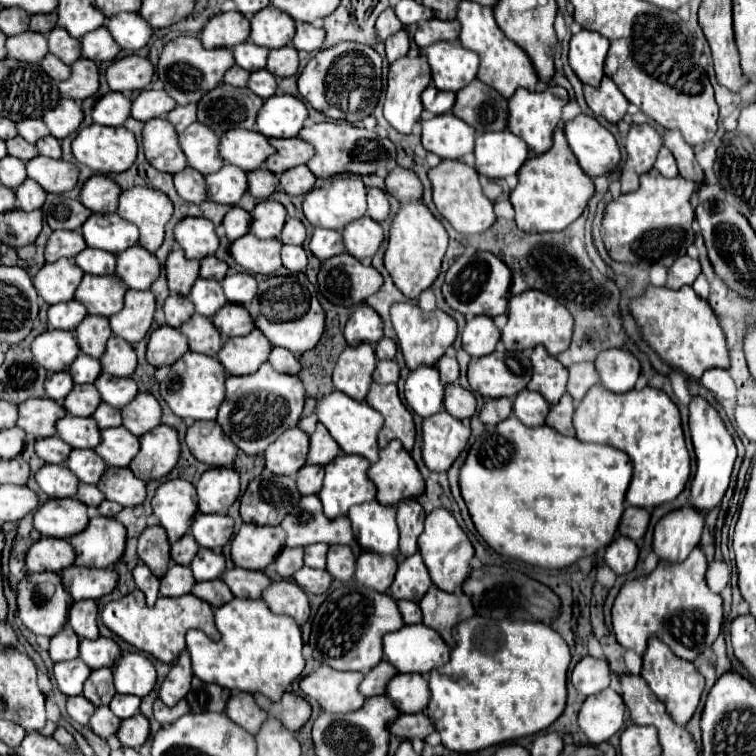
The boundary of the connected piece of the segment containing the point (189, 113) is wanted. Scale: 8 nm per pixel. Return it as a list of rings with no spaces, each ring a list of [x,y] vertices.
[[[177,105],[173,111],[167,113],[167,119],[175,127],[175,131],[181,133],[181,131],[185,131],[187,125],[191,125],[191,123],[197,121],[195,113],[197,113],[197,107],[195,105],[183,105],[183,107]]]

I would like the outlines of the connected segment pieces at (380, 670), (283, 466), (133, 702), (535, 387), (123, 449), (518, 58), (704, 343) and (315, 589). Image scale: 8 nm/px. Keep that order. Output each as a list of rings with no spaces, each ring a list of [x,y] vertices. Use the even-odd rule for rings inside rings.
[[[381,661],[377,667],[373,667],[365,679],[361,681],[359,685],[359,691],[365,695],[365,697],[373,697],[373,695],[383,695],[385,693],[385,685],[387,681],[395,675],[395,667],[389,663],[389,661]]]
[[[287,429],[265,451],[265,469],[275,475],[295,475],[307,459],[309,437],[299,429]]]
[[[117,693],[109,707],[119,719],[127,719],[139,711],[139,703],[141,703],[141,699],[135,695],[119,695]]]
[[[543,345],[533,349],[531,363],[533,363],[533,377],[527,385],[529,391],[541,393],[547,399],[547,403],[555,405],[565,393],[567,369],[555,357],[547,355]]]
[[[125,427],[103,429],[101,443],[95,447],[95,453],[111,467],[127,467],[139,451],[139,439],[131,435]]]
[[[461,1],[457,7],[457,19],[461,23],[461,33],[459,33],[459,43],[465,49],[471,49],[475,53],[479,53],[481,57],[481,67],[477,73],[477,79],[487,83],[489,87],[495,87],[503,97],[511,97],[515,93],[515,89],[525,87],[525,89],[537,89],[539,77],[537,71],[529,59],[529,55],[511,39],[505,37],[505,33],[497,27],[495,17],[493,17],[493,9],[473,3],[473,1]]]
[[[649,285],[643,295],[629,301],[629,311],[639,325],[643,341],[669,367],[679,369],[693,379],[699,379],[705,373],[705,369],[729,367],[729,353],[723,329],[711,305],[705,299],[701,299],[693,291],[693,287],[681,287],[675,291],[669,287]]]
[[[303,567],[299,569],[293,579],[297,581],[297,585],[307,591],[307,593],[327,593],[327,589],[331,587],[331,581],[333,577],[325,571],[325,569],[309,569],[309,567]]]

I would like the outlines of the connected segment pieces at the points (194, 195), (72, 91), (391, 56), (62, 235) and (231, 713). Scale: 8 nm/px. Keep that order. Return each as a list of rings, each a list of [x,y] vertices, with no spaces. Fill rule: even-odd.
[[[185,167],[183,171],[173,175],[175,189],[181,199],[191,201],[191,203],[201,203],[205,199],[205,181],[203,175],[191,167]]]
[[[79,57],[71,65],[71,77],[59,81],[59,91],[75,101],[83,101],[95,95],[97,89],[99,89],[99,69],[91,59],[83,59],[83,57]]]
[[[399,31],[399,33],[391,35],[391,37],[385,41],[385,51],[387,51],[387,61],[389,61],[389,63],[405,57],[407,51],[409,51],[407,33],[405,33],[405,31]]]
[[[53,231],[45,247],[45,261],[57,261],[61,257],[73,259],[85,247],[87,243],[79,231]]]
[[[241,691],[231,693],[231,699],[227,701],[227,707],[225,707],[225,715],[231,721],[235,721],[239,727],[249,731],[251,735],[255,735],[261,723],[267,719],[267,713],[257,707],[253,695],[241,693]]]

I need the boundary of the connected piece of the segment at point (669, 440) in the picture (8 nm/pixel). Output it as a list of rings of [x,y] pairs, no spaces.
[[[595,385],[577,405],[573,427],[583,443],[611,445],[629,455],[633,463],[633,479],[627,489],[629,505],[653,509],[673,501],[683,491],[691,473],[689,453],[683,439],[679,409],[663,391],[645,387],[641,391],[617,395]]]

